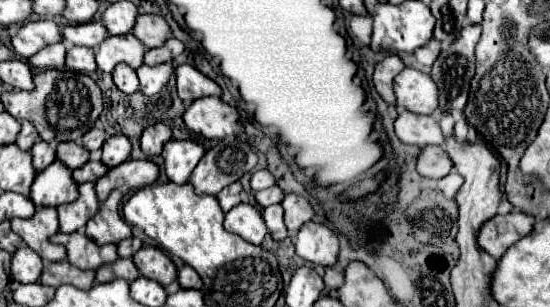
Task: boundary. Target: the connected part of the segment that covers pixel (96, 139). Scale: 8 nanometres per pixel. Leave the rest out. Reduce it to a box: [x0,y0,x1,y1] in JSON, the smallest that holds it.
[81,128,107,150]

